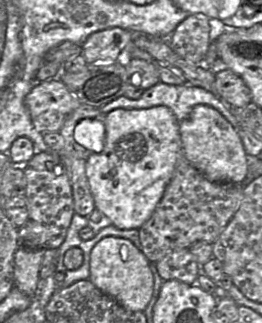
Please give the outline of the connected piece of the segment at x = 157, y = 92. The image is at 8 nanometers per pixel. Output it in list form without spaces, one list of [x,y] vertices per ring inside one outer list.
[[[160,81],[144,90],[139,99],[132,100],[120,96],[99,109],[103,114],[108,114],[118,108],[146,109],[153,106],[166,106],[173,112],[176,119],[181,122],[189,115],[193,107],[199,104],[216,109],[233,128],[236,130],[240,128],[237,118],[229,109],[230,106],[217,94],[189,84],[169,85]]]

